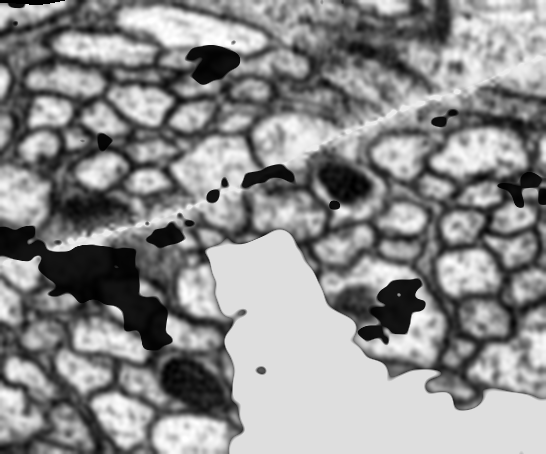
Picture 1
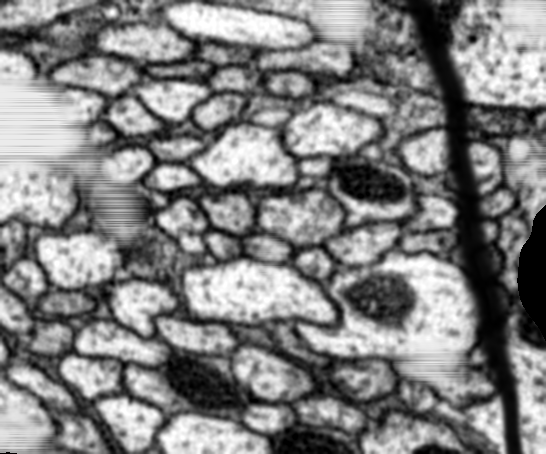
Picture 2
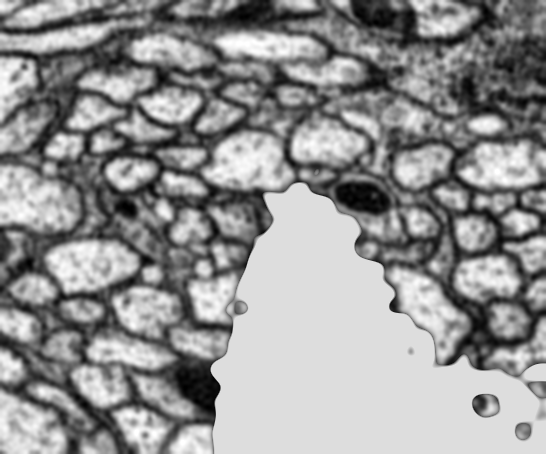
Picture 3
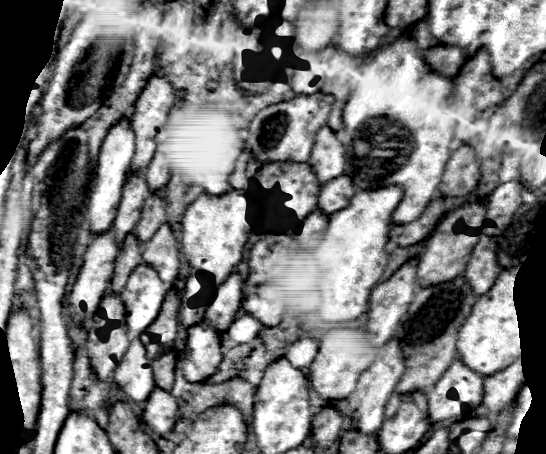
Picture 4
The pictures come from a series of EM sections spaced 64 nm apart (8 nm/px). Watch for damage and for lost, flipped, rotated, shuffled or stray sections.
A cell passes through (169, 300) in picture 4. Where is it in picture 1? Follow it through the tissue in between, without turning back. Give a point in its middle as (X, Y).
(99, 117)

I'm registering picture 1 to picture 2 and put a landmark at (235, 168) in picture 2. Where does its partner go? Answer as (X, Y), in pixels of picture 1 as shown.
(217, 176)

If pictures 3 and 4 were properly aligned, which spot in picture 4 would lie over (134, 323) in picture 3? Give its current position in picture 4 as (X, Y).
(345, 385)

